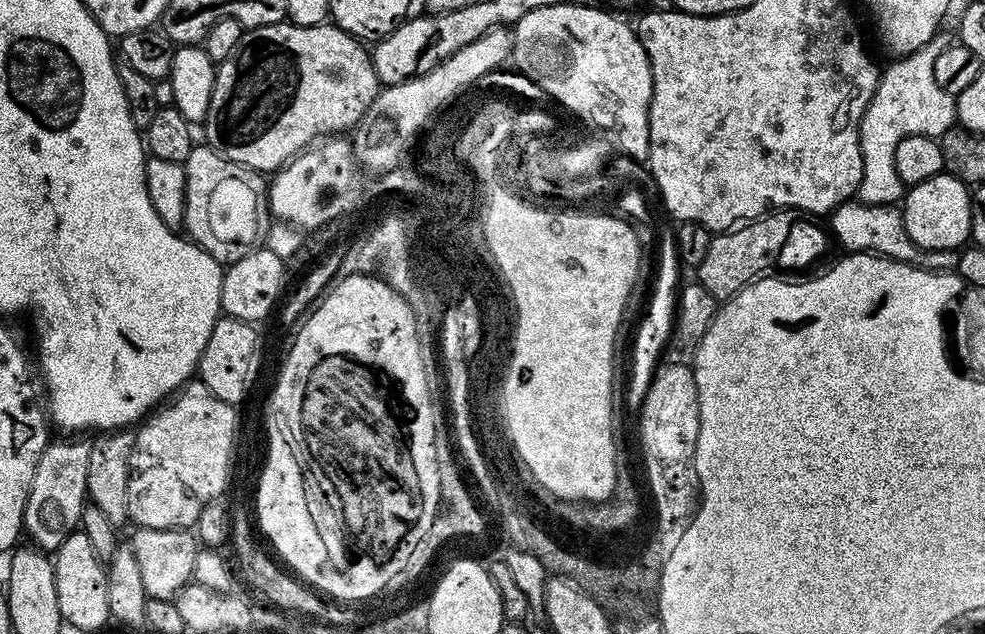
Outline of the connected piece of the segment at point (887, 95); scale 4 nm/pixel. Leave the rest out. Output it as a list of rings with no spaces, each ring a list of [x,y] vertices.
[[[943,34],[933,36],[932,41],[922,46],[917,52],[909,52],[907,56],[893,59],[893,64],[883,69],[880,85],[876,87],[874,98],[866,110],[860,123],[860,149],[862,150],[862,182],[858,186],[856,196],[861,204],[886,204],[896,206],[906,195],[906,185],[900,181],[894,166],[894,150],[898,142],[907,136],[930,136],[939,138],[943,132],[957,123],[956,101],[938,81],[934,79],[934,62],[938,62],[938,54],[949,46],[949,37]]]

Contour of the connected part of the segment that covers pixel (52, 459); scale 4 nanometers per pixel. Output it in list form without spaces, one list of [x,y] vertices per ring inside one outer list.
[[[64,438],[68,440],[53,439],[42,450],[38,458],[38,466],[34,466],[34,482],[30,486],[30,494],[26,498],[24,507],[23,531],[29,536],[31,543],[45,554],[54,554],[70,538],[72,532],[81,527],[80,519],[88,500],[88,487],[86,486],[86,473],[90,463],[91,443],[84,438]]]

